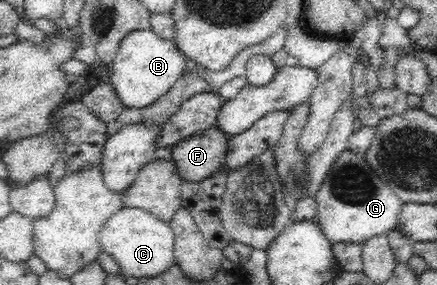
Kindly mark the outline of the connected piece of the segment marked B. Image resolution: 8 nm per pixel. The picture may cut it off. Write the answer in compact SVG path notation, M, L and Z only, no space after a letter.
M138 29L129 32L120 43L110 66L110 83L114 85L116 95L125 108L144 108L170 91L172 85L184 72L185 56L180 52L174 39L164 40L152 29Z

